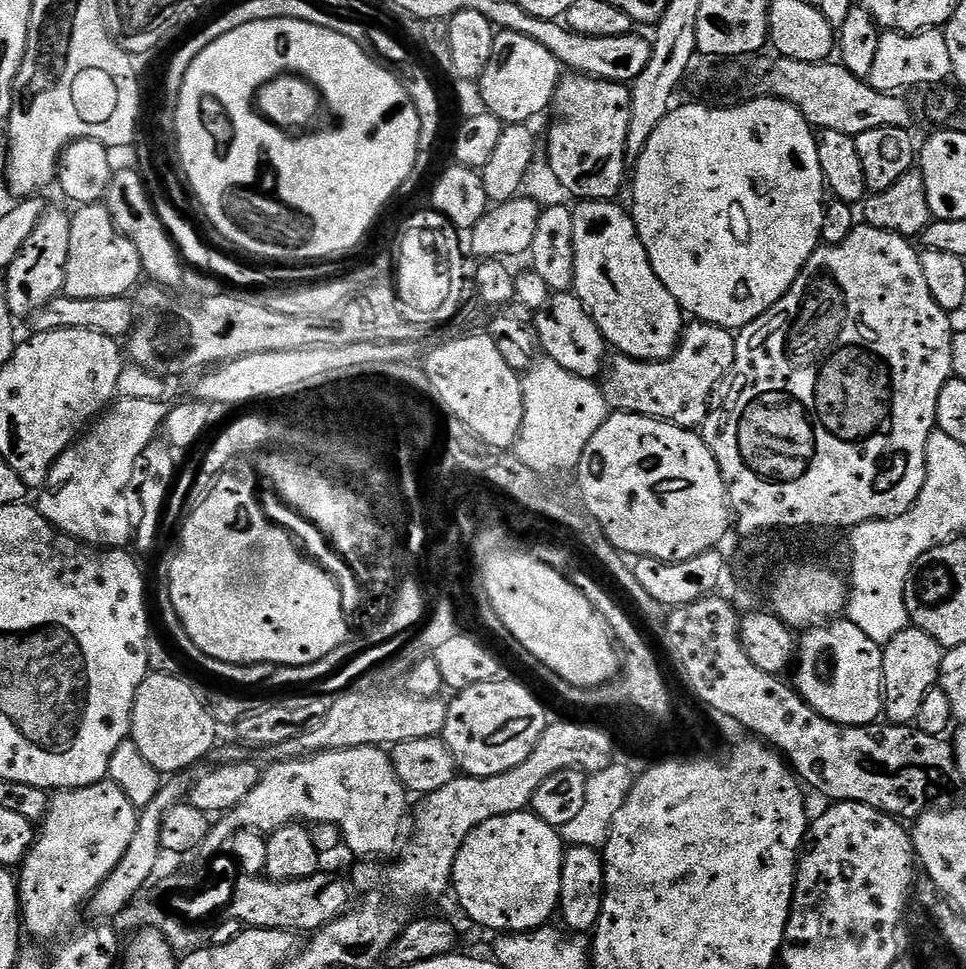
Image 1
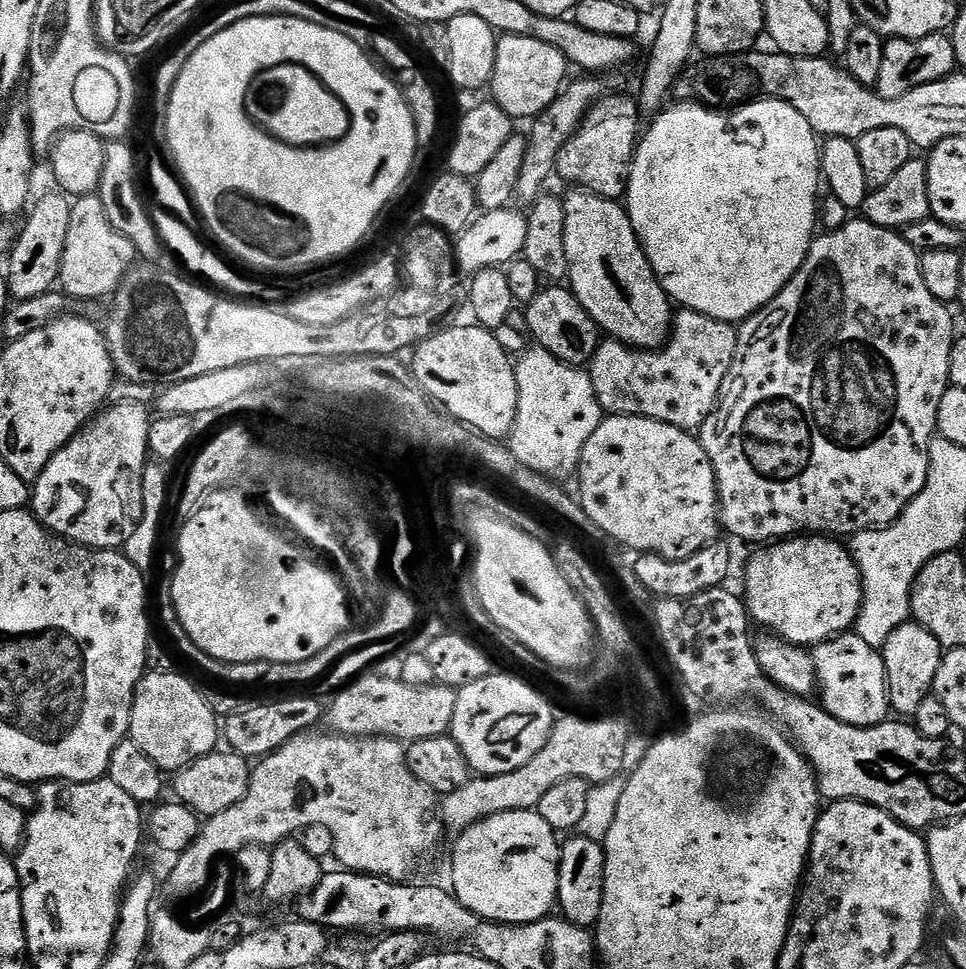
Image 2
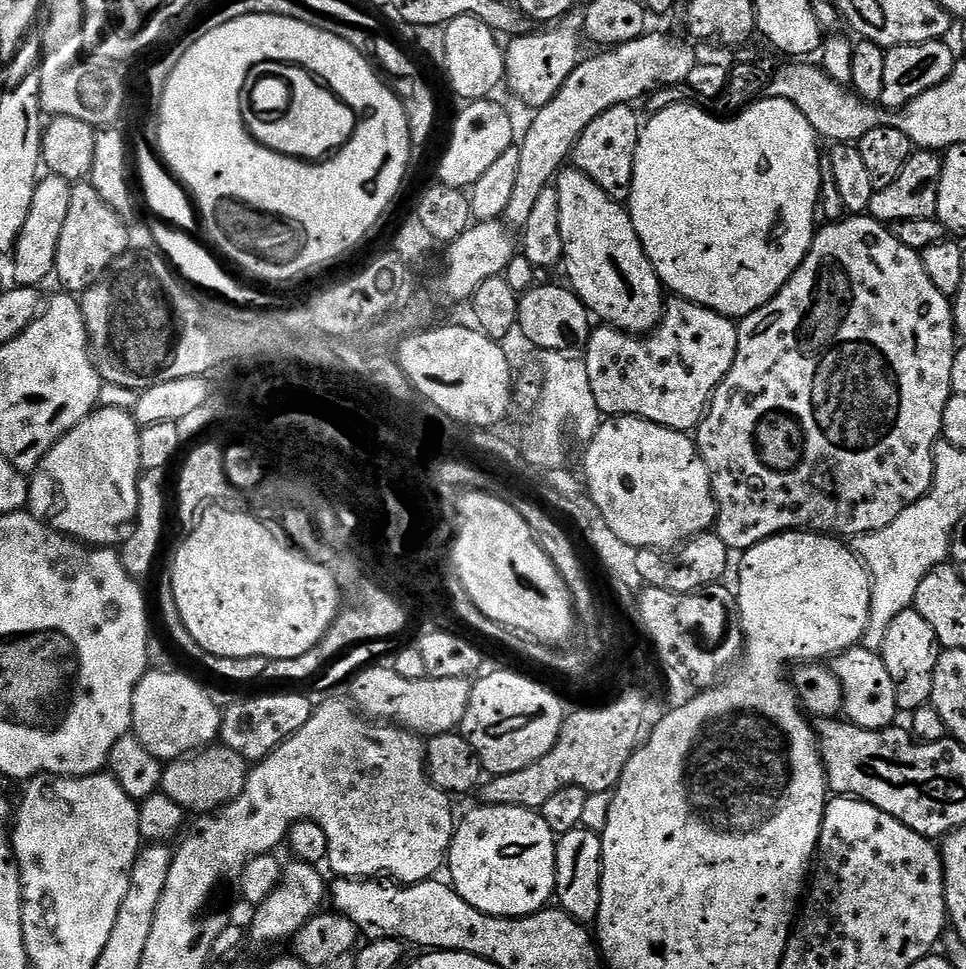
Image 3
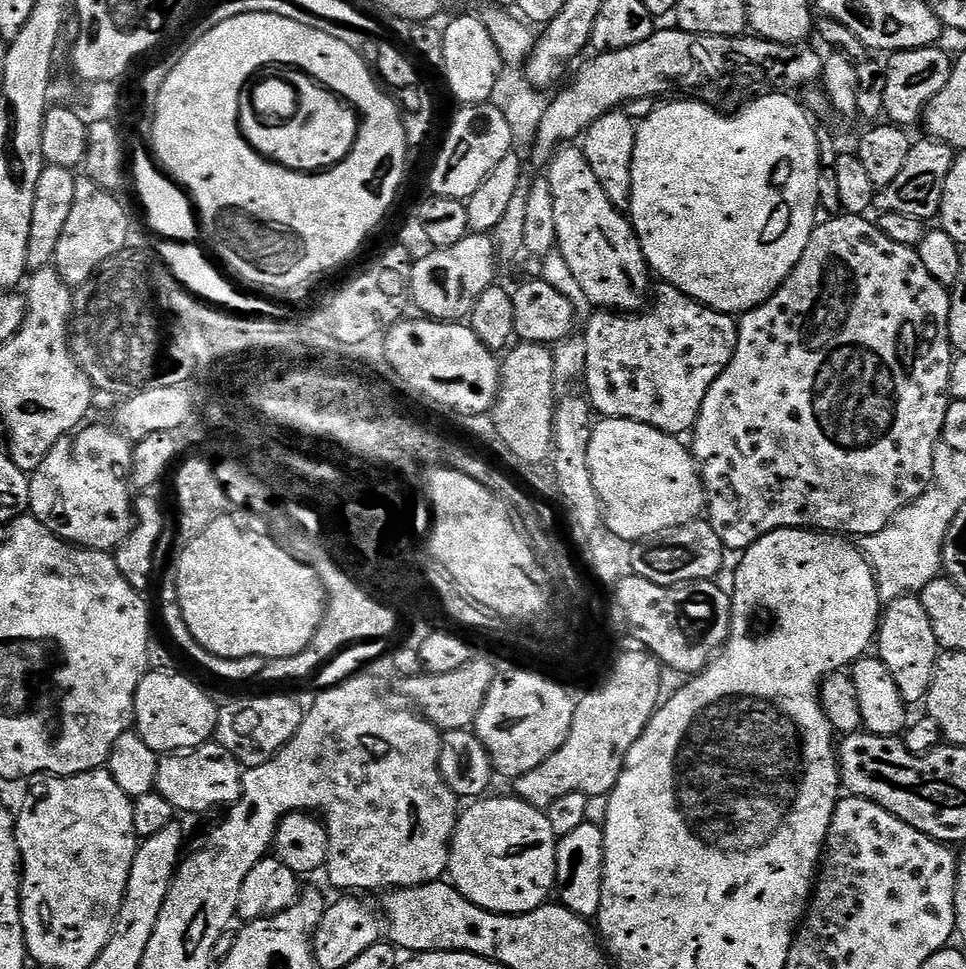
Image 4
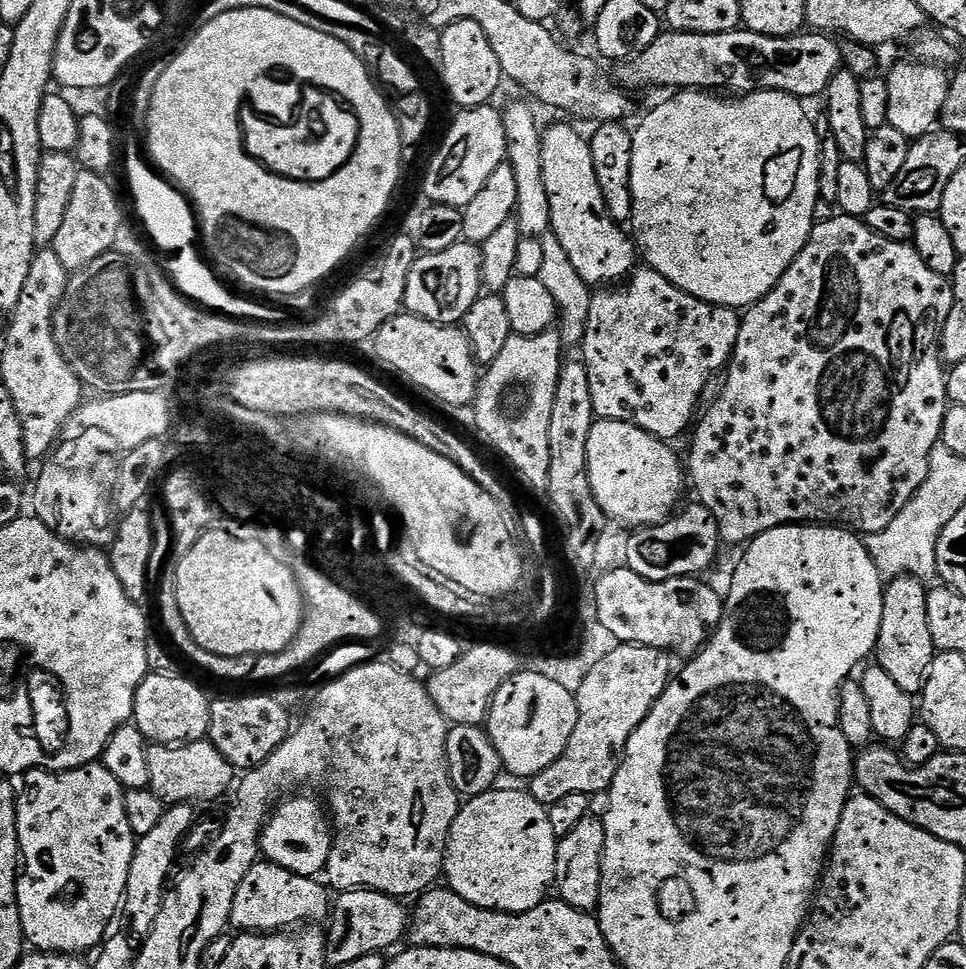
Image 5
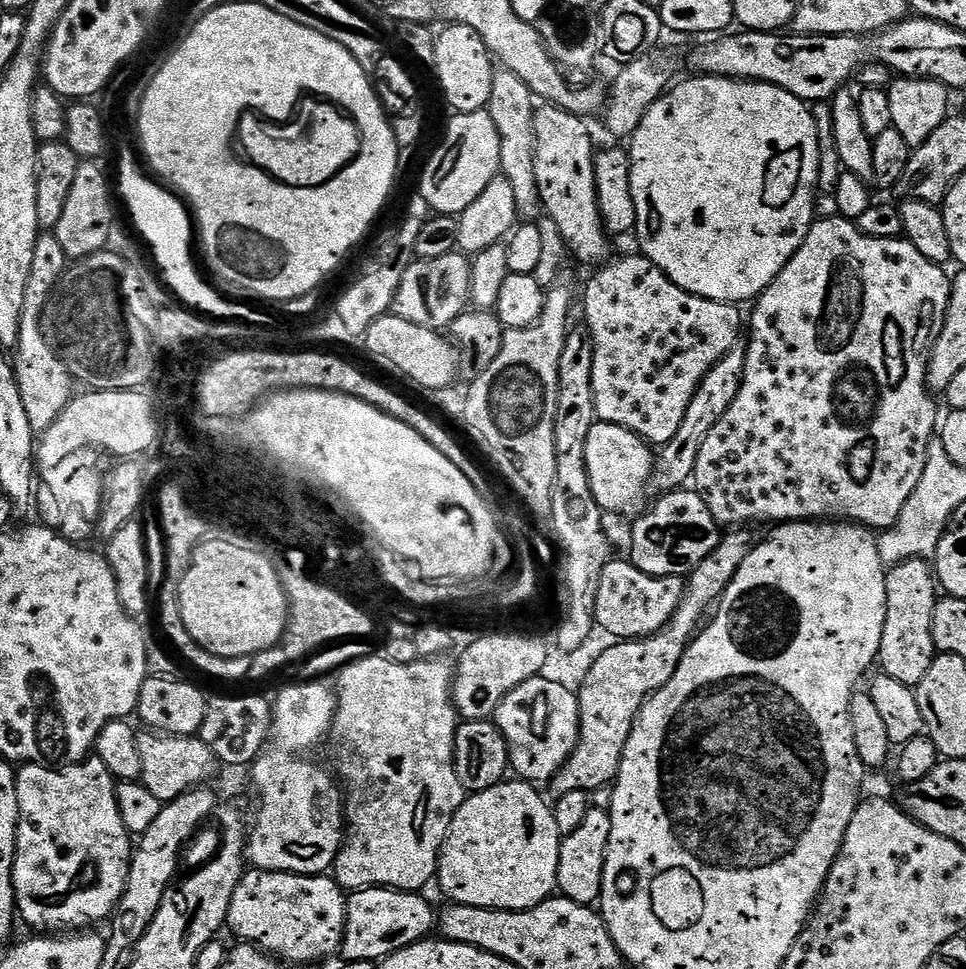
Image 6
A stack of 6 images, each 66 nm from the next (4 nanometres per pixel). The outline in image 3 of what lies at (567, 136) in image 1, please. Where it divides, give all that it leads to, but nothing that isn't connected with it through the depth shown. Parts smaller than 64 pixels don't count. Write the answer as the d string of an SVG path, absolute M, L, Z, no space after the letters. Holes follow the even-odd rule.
M619 104L606 110L578 138L572 149L571 163L582 174L589 176L612 200L627 201L632 195L632 175L634 174L634 154L640 141L642 120L636 117L635 107Z

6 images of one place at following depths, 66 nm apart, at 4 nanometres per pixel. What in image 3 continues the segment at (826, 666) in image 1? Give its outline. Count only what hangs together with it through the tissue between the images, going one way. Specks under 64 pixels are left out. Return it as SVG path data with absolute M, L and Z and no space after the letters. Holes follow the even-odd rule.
M863 646L847 648L831 661L830 667L842 686L843 715L851 723L866 730L893 727L895 720L892 719L898 716L894 678L890 678L890 670L886 670L886 662L880 652L871 652Z

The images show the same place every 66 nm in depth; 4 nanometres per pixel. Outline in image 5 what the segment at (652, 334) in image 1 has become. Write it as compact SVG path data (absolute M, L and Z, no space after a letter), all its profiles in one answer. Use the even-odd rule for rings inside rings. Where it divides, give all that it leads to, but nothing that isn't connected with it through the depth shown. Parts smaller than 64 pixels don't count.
M557 122L551 127L545 127L542 139L544 141L542 146L542 182L546 182L546 198L550 198L551 232L557 236L563 249L566 250L567 257L570 258L571 265L588 285L612 286L617 282L627 281L637 267L638 249L633 237L608 213L608 207L602 194L602 186L598 186L598 174L594 174L591 143L578 129L571 128L564 122Z

